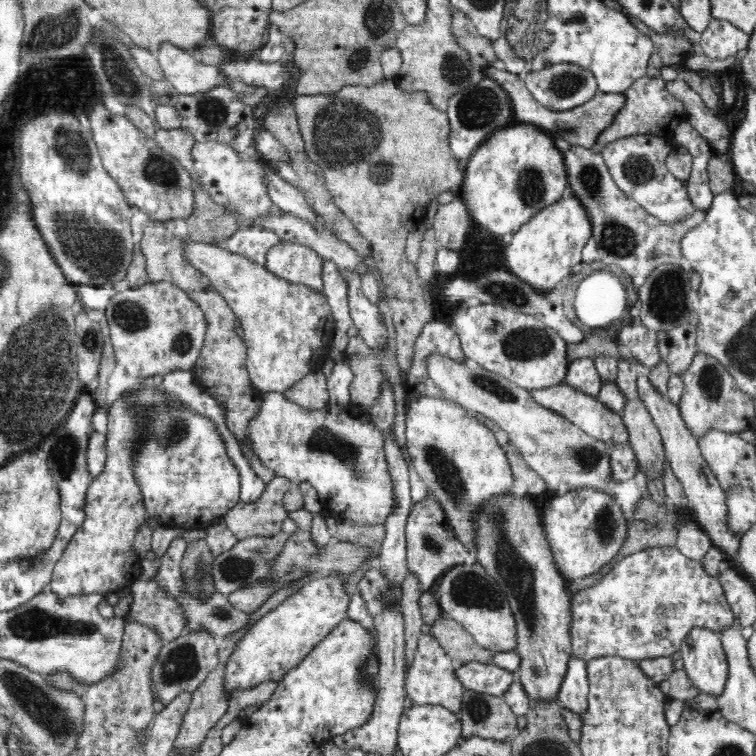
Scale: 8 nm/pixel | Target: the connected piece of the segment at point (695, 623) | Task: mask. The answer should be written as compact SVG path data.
M676 546L650 547L633 552L606 571L598 582L571 597L572 654L582 660L602 655L618 655L638 661L671 656L681 650L681 642L692 627L708 627L720 634L736 622L720 581L708 574L700 561L684 556Z

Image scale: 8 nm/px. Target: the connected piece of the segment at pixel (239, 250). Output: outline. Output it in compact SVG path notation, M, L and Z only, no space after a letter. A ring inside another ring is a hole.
M258 226L238 227L224 242L224 247L240 256L244 256L266 266L266 254L270 247L280 244L279 236Z

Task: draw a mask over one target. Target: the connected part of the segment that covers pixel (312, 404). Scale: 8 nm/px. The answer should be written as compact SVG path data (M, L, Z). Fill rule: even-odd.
M321 370L308 373L295 386L284 393L290 401L306 407L306 409L318 410L329 404L327 378Z

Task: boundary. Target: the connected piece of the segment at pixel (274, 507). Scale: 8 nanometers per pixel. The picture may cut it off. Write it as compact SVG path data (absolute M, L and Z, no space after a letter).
M276 475L270 479L262 491L261 497L253 503L244 503L242 499L224 516L227 528L237 539L254 535L271 537L282 530L282 522L288 518L282 497L294 487L287 478Z

